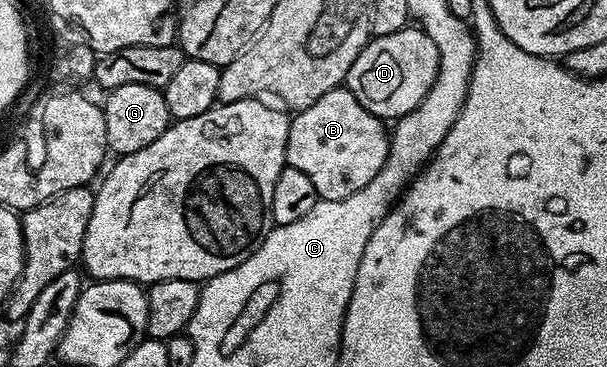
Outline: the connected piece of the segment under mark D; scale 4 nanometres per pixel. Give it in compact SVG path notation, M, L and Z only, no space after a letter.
M409 26L394 34L372 36L368 45L358 54L358 58L354 58L354 66L350 66L346 86L352 91L354 98L358 98L358 102L362 102L366 110L370 110L370 114L385 122L395 122L410 114L410 110L414 110L414 106L418 106L418 102L426 98L430 86L434 86L434 78L439 69L438 46L434 46L432 39L419 26Z

